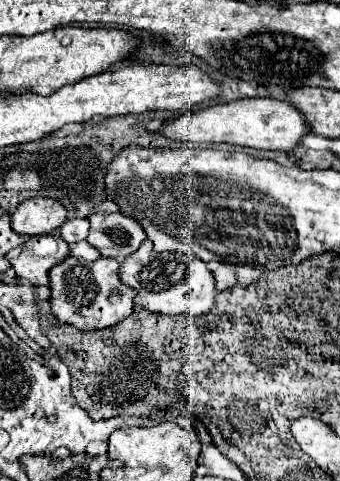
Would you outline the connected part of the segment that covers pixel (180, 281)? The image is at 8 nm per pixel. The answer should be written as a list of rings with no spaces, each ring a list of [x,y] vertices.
[[[146,239],[138,251],[130,253],[120,265],[120,281],[136,289],[134,307],[166,315],[204,315],[214,305],[214,275],[196,255],[156,253]]]

